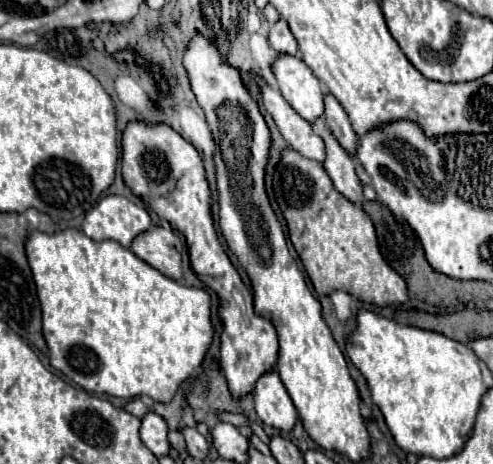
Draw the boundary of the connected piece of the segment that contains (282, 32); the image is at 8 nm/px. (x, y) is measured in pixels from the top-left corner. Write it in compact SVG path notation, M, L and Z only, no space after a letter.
M277 21L271 27L269 33L269 43L271 47L279 53L279 55L299 55L297 51L297 41L293 37L293 33L289 31L289 25L285 21Z

